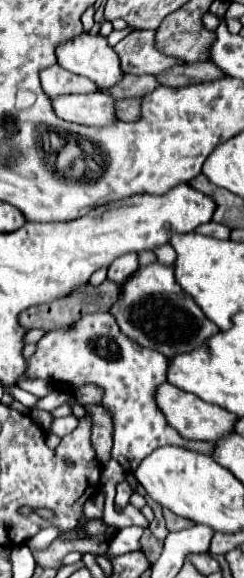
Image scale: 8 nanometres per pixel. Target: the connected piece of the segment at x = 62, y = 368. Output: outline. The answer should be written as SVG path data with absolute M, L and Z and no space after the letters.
M111 313L85 315L73 327L49 331L39 343L35 355L29 359L31 379L47 381L69 381L69 383L95 383L105 389L103 403L113 413L113 459L131 475L139 463L151 455L157 447L177 445L191 451L213 455L215 443L211 441L189 441L167 425L167 419L155 403L155 391L167 381L169 359L159 351L139 347L135 341L125 337Z

